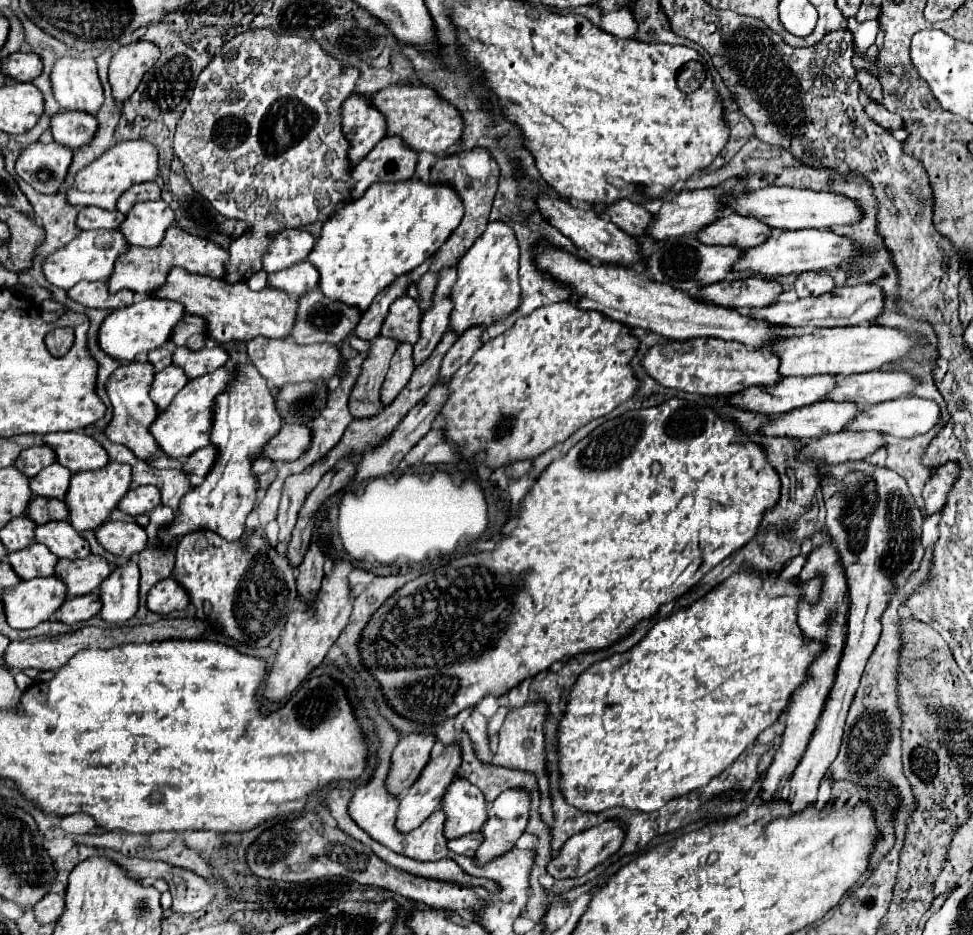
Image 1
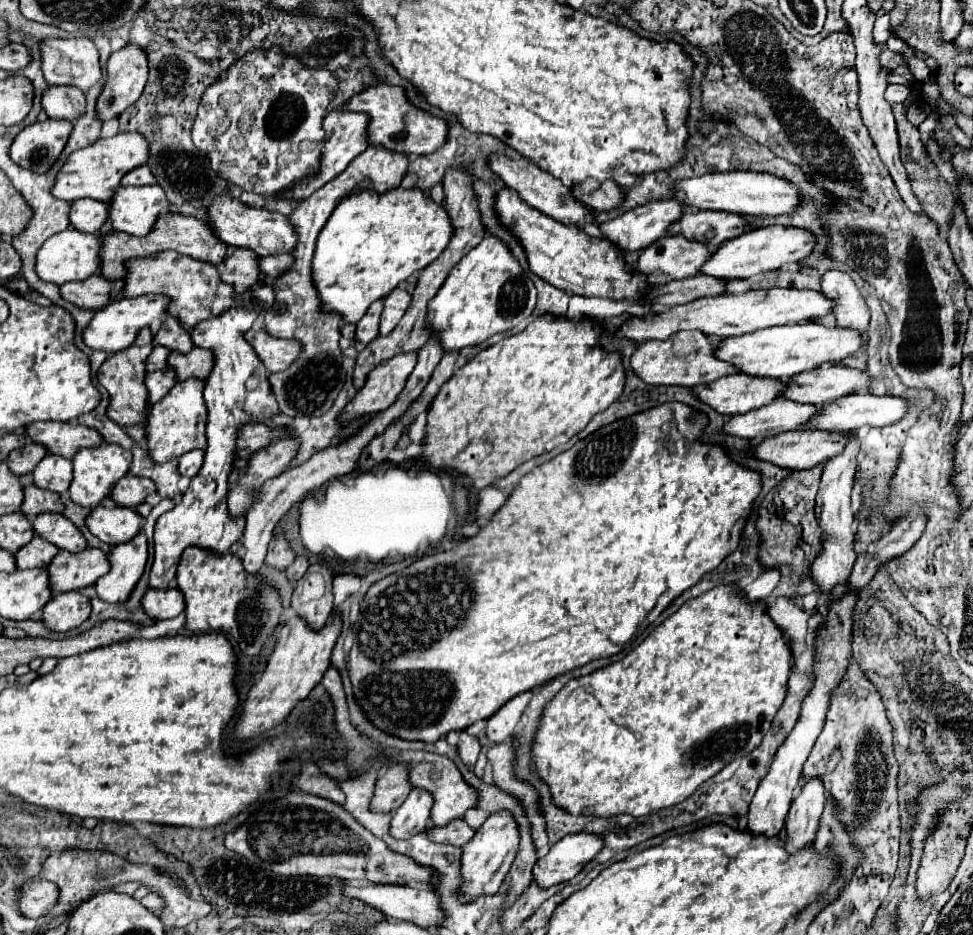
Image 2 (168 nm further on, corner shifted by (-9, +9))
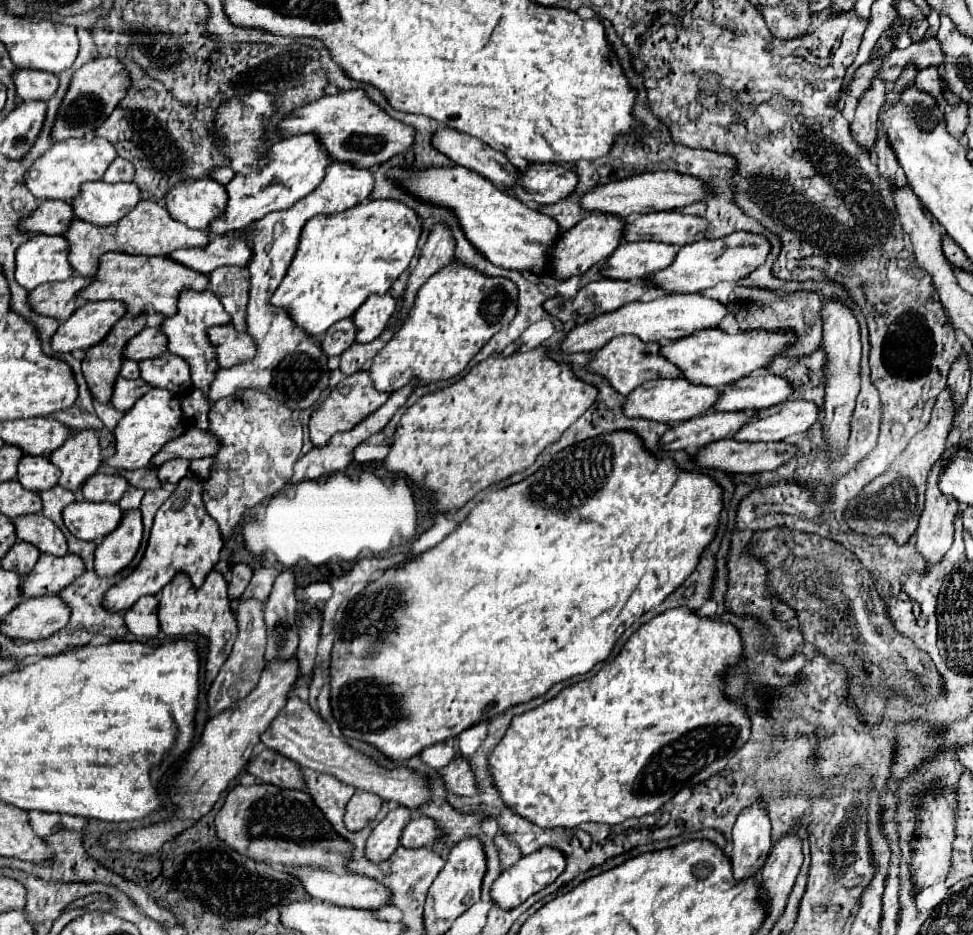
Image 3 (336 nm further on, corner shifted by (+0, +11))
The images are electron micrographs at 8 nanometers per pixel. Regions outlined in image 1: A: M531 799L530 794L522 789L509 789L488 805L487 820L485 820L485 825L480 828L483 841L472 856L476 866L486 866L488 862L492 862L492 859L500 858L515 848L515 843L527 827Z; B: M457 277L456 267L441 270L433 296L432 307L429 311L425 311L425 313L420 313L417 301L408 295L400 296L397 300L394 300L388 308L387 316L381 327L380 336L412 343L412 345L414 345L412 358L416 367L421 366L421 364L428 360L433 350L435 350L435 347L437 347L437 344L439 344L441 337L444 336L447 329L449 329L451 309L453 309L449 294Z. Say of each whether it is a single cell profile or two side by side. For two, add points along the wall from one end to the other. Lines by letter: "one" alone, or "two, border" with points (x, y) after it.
A: one
B: two, border (422, 313), (419, 322), (418, 338), (415, 344)

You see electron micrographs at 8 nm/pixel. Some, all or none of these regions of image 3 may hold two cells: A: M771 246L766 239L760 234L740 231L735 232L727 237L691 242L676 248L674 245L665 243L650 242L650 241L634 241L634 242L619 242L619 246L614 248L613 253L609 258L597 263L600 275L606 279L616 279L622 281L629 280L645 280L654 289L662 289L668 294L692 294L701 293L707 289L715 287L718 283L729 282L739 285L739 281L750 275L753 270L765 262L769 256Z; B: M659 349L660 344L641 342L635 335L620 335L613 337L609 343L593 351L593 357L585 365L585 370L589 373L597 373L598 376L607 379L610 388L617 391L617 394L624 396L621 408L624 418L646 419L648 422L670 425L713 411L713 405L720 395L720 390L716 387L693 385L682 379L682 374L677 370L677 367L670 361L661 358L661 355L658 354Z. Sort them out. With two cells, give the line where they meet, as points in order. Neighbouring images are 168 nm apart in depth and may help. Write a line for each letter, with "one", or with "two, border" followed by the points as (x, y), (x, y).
A: two, border (678, 248), (671, 262), (663, 268), (648, 274), (644, 279)
B: two, border (680, 377), (649, 379), (638, 383), (624, 396)

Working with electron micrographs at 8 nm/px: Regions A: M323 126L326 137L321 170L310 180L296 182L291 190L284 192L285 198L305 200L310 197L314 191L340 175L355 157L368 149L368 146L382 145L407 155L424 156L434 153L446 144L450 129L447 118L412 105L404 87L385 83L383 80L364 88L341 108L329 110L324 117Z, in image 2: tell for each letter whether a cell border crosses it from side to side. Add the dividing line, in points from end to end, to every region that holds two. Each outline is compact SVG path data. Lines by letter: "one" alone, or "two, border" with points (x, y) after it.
A: two, border (341, 108), (363, 112), (368, 117), (367, 133), (370, 145)

